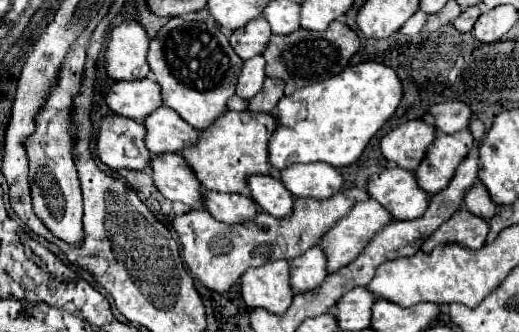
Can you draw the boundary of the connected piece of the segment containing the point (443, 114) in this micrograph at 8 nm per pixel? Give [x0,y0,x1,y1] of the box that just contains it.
[429,102,473,134]

